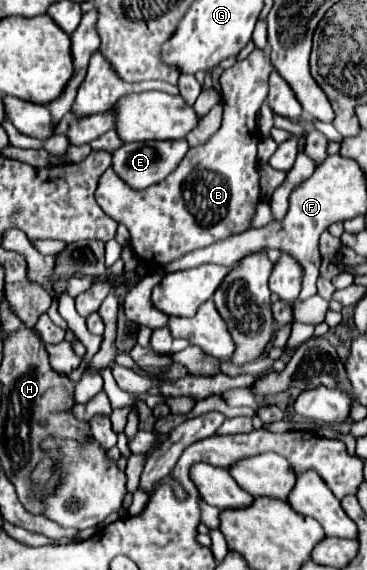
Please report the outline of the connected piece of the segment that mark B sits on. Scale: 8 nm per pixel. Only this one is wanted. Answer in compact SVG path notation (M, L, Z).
M256 48L248 58L222 72L222 126L204 146L190 148L180 168L176 168L168 180L144 190L134 190L128 188L112 168L102 174L96 200L108 216L130 230L130 246L148 266L166 266L196 248L206 248L230 234L252 228L256 204L260 202L256 112L268 96L268 76L272 70L274 66L268 54Z

